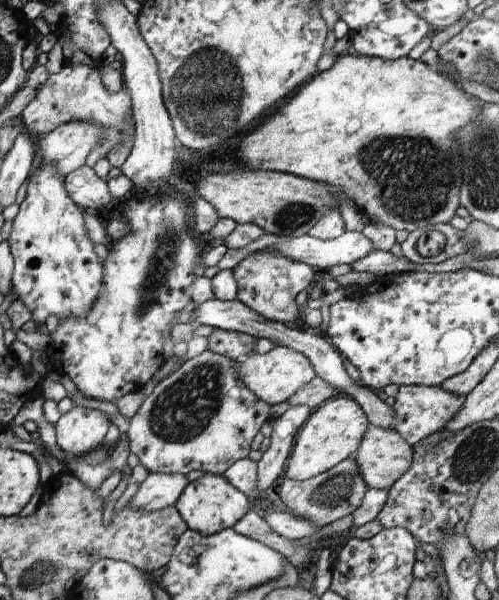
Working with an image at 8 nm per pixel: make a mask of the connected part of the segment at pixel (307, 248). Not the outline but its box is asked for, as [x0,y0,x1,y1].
[271,231,373,272]

